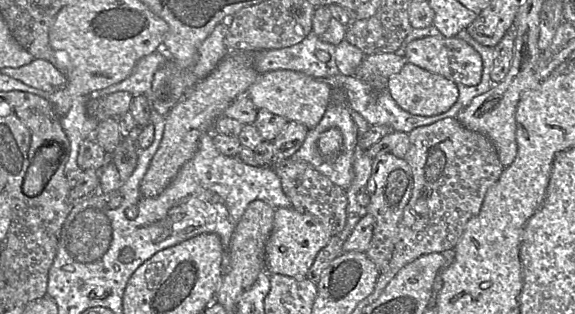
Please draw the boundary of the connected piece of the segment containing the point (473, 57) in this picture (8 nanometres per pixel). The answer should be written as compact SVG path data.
M439 35L416 39L407 45L404 57L407 62L439 74L456 84L474 86L479 84L482 79L483 61L481 55L459 36L446 38Z

